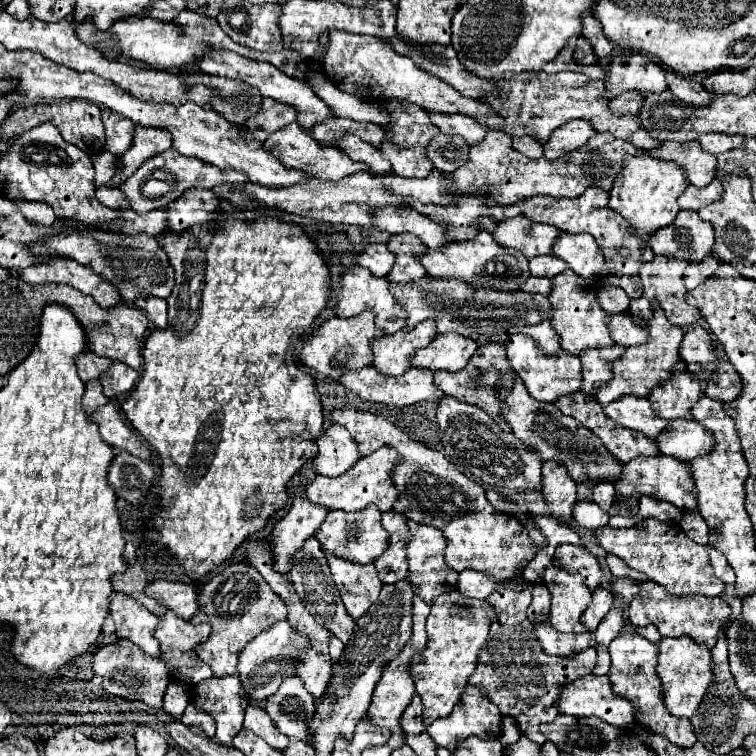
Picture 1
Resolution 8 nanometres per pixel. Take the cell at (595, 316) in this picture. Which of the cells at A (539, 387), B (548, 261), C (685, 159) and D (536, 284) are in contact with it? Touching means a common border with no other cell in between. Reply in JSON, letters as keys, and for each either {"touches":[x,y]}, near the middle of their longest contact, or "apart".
{"A":{"touches":[570,352]},"B":{"touches":[559,273]},"C":"apart","D":{"touches":[551,287]}}

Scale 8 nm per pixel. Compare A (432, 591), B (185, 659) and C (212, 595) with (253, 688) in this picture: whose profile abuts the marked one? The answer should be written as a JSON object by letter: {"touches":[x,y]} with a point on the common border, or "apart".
{"A":"apart","B":"apart","C":{"touches":[253,639]}}

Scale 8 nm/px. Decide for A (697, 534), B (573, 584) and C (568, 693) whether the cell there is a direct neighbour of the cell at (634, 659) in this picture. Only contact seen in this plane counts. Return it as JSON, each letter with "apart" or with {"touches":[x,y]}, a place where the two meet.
{"A":"apart","B":"apart","C":{"touches":[621,698]}}

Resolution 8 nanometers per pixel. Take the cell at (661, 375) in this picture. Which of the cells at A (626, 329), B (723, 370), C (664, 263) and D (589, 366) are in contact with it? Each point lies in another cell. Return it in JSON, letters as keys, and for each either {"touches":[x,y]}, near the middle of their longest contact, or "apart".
{"A":{"touches":[641,328]},"B":"apart","C":{"touches":[662,311]},"D":{"touches":[610,371]}}

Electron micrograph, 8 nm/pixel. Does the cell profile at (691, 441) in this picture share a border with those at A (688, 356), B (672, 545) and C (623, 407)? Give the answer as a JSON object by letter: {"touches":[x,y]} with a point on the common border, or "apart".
{"A":"apart","B":"apart","C":{"touches":[661,430]}}

